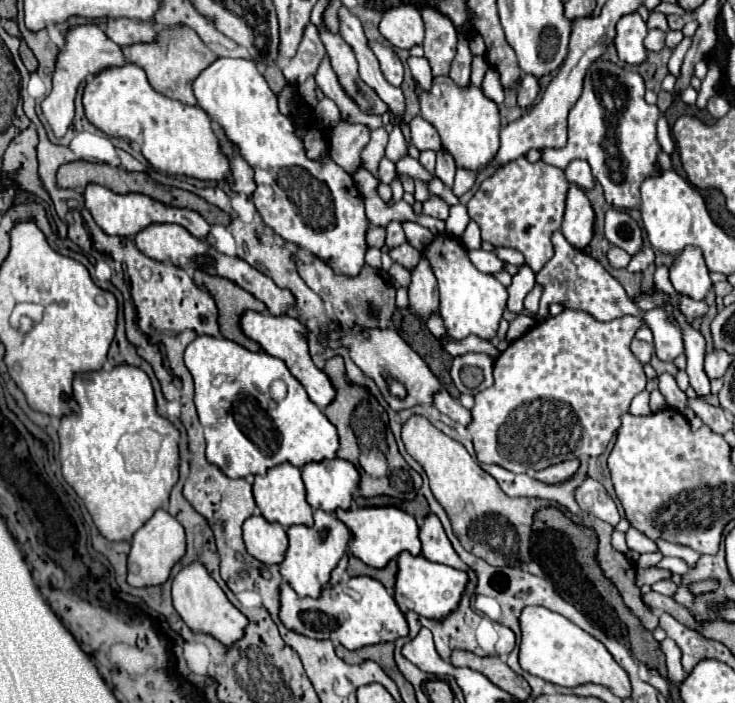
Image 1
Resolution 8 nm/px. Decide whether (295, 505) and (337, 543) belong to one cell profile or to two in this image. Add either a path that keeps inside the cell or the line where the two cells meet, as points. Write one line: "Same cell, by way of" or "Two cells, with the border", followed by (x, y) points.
Two cells, with the border (285, 528), (296, 525), (305, 525), (310, 527), (313, 526), (314, 509)

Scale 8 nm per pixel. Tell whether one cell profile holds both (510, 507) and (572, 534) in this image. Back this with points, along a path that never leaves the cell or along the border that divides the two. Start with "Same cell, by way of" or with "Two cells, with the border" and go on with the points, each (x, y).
Two cells, with the border (533, 560), (532, 556), (530, 555), (530, 537), (532, 536), (531, 526), (533, 523), (533, 516), (538, 509), (549, 506)

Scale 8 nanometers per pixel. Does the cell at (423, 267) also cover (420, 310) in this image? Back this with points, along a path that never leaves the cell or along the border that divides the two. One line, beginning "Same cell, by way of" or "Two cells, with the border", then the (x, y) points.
Same cell, by way of (427, 304)

